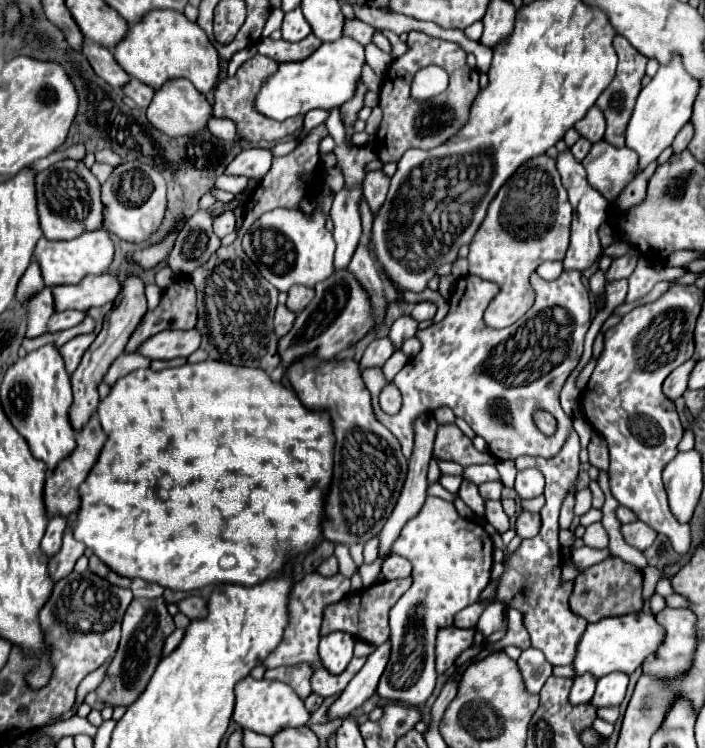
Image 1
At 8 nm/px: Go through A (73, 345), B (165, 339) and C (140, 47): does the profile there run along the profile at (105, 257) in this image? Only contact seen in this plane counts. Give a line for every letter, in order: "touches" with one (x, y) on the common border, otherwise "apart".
A: apart
B: apart
C: apart

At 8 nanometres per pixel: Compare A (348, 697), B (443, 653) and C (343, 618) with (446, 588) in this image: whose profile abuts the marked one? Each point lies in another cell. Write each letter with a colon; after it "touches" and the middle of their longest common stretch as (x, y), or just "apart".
A: touches (385, 666)
B: touches (435, 647)
C: touches (393, 605)

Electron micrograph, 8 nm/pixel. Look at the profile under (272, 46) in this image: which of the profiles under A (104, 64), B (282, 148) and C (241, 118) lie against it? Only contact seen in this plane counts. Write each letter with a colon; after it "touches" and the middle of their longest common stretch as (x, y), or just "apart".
A: apart
B: apart
C: touches (269, 57)

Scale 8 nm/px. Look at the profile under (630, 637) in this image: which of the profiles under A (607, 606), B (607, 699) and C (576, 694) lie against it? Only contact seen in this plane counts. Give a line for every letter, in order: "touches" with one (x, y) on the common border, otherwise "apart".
A: touches (615, 616)
B: touches (613, 672)
C: touches (587, 673)

